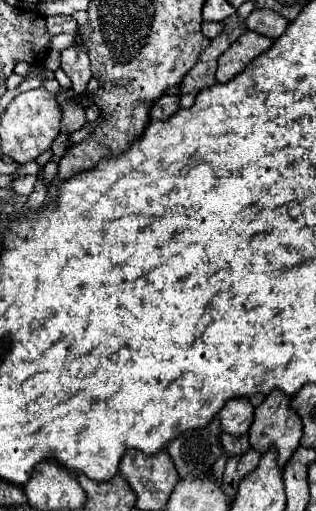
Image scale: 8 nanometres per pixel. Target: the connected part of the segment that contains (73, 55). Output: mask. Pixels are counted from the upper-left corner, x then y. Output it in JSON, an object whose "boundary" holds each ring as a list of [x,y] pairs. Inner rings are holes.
{"boundary":[[[76,40],[70,48],[60,52],[60,58],[62,58],[62,70],[72,80],[72,90],[76,94],[84,94],[86,92],[86,84],[92,78],[88,54],[84,52],[84,48],[80,48],[80,44]]]}

